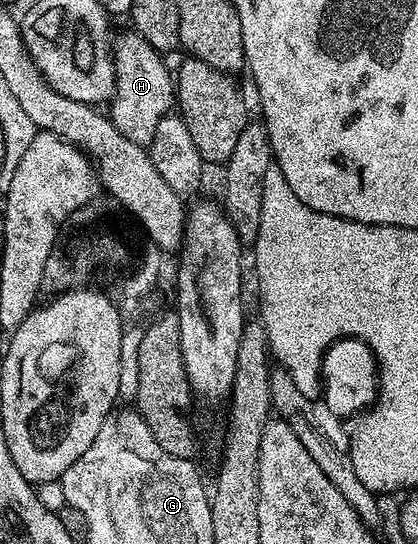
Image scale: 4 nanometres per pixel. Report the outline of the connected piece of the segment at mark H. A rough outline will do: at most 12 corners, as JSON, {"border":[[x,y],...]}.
{"border":[[127,29],[112,39],[110,120],[146,147],[176,103],[156,48]]}

